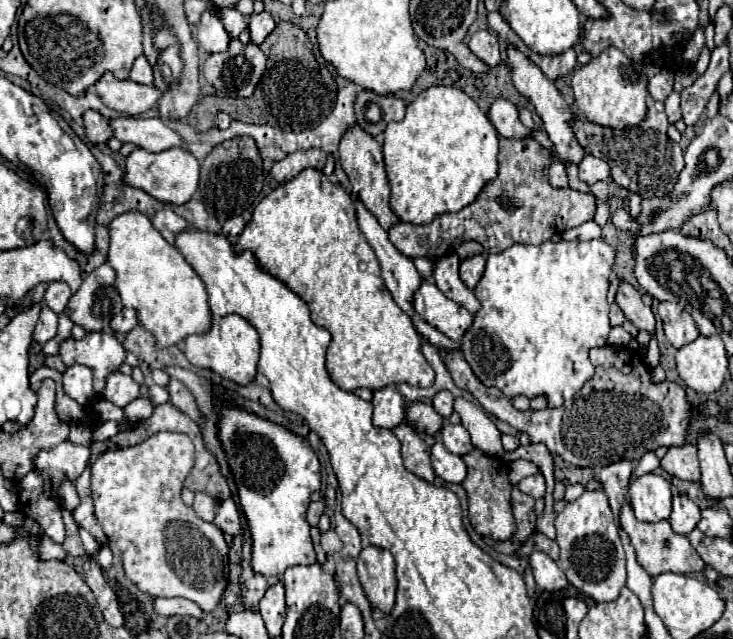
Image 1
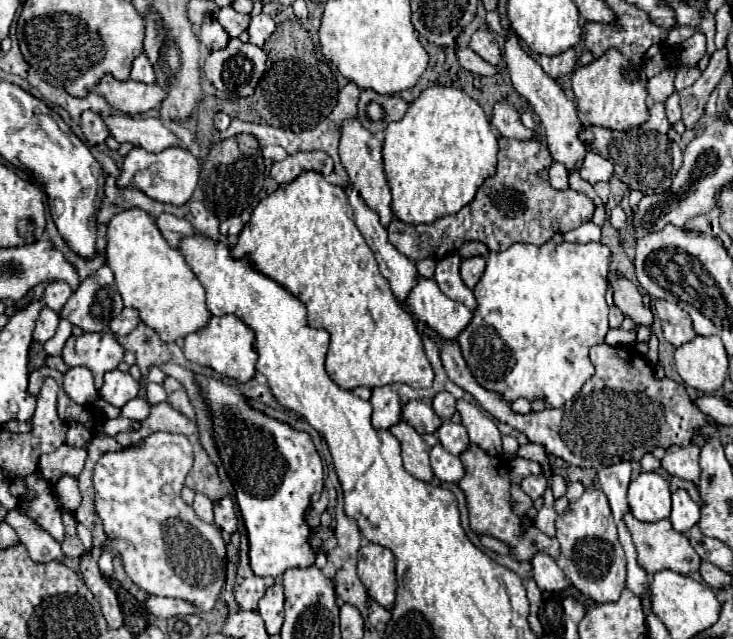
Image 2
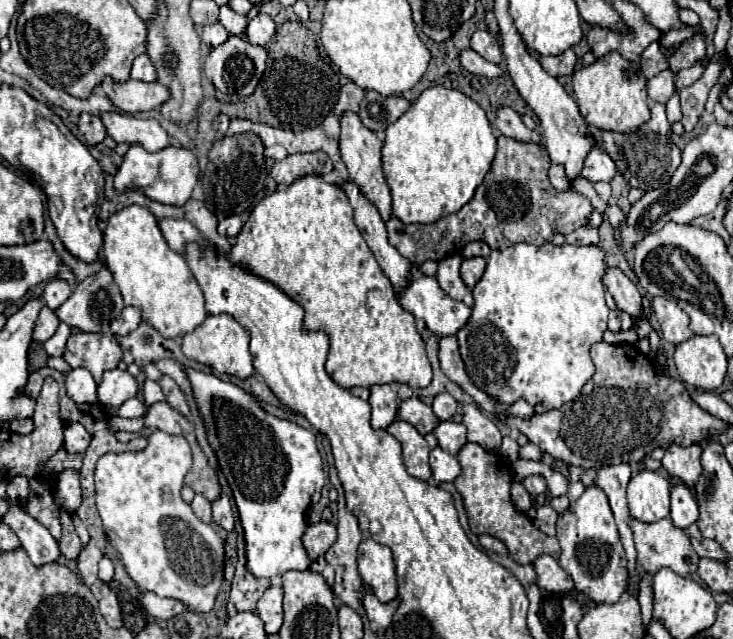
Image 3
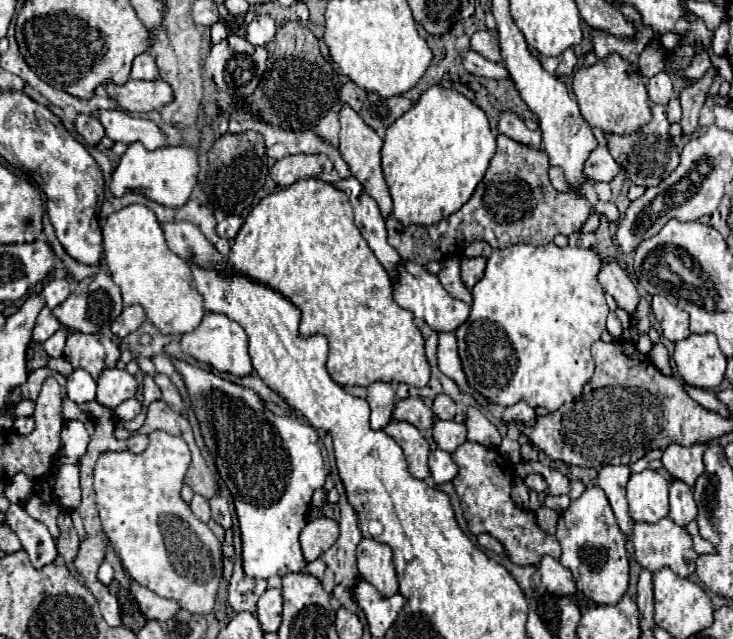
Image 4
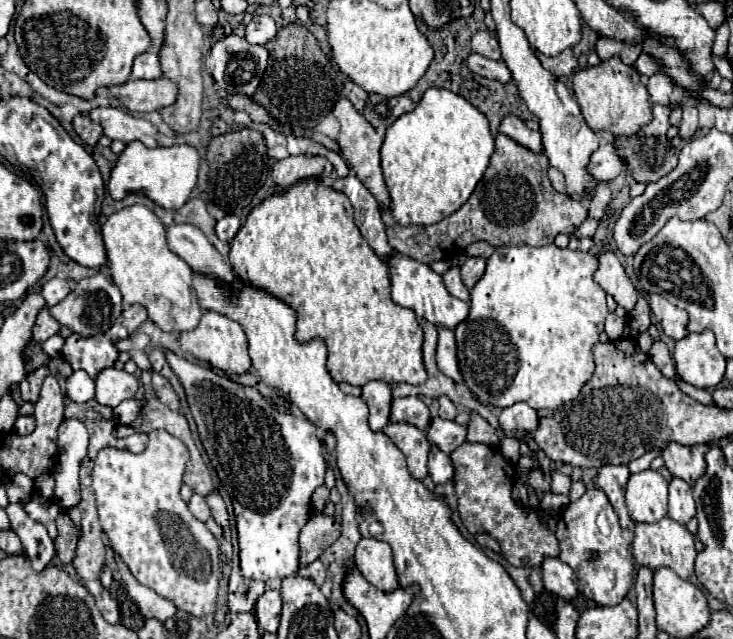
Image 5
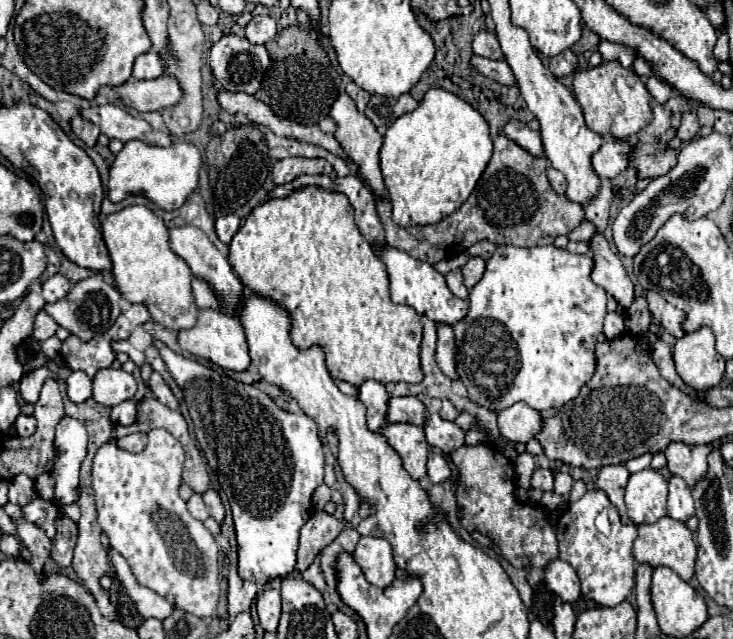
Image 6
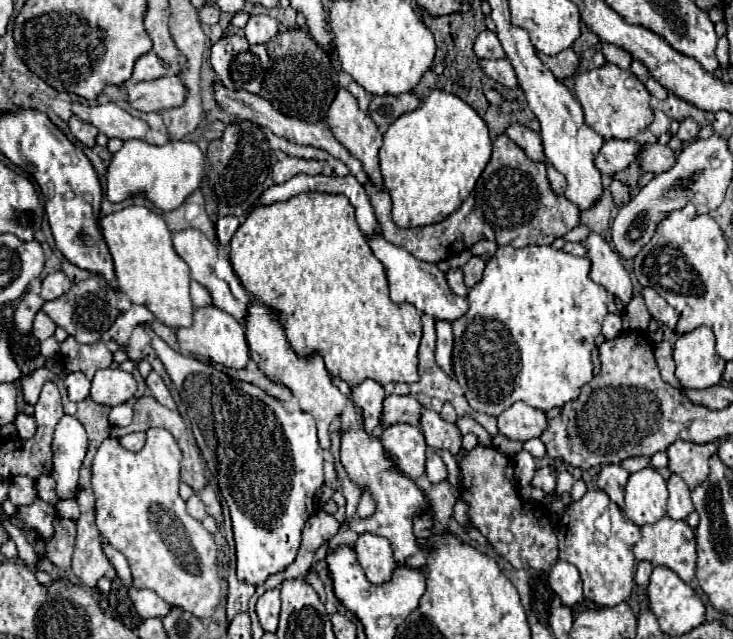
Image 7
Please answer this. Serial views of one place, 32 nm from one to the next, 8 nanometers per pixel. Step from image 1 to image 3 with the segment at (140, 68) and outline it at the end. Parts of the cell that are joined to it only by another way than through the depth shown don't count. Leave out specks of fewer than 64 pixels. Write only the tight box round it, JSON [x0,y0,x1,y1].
[132,54,156,82]

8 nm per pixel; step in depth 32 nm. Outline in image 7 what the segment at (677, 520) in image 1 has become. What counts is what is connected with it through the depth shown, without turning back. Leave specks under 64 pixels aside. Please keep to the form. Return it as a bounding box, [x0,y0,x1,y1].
[666,474,694,520]

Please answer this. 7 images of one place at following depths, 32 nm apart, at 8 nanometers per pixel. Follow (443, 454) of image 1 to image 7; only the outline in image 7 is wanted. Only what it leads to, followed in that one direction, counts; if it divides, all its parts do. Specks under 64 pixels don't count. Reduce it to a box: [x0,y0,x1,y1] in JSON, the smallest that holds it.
[426,450,448,484]

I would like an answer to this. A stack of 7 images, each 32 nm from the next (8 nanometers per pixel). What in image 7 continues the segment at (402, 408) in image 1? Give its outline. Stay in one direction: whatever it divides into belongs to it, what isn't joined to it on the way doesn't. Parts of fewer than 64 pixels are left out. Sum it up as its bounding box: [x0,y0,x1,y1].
[348,380,386,432]

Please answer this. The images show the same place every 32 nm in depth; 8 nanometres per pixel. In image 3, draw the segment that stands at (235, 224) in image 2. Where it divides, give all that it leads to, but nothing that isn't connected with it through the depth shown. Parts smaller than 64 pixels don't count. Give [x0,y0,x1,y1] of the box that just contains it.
[218,216,242,242]

